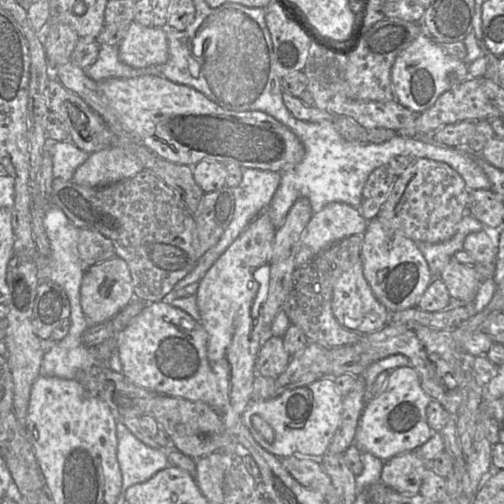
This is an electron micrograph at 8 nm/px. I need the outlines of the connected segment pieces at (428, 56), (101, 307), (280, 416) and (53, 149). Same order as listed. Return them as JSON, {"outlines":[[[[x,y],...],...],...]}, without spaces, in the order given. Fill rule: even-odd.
{"outlines":[[[[425,33],[418,35],[397,55],[391,68],[391,85],[395,99],[415,113],[427,110],[442,93],[468,78],[468,65],[449,55]]],[[[117,256],[87,268],[80,286],[80,304],[89,325],[111,320],[134,298],[132,278],[125,260]]],[[[324,377],[263,402],[250,401],[242,413],[242,422],[262,448],[279,458],[302,455],[323,456],[339,426],[342,399],[343,396],[338,392],[334,379]],[[254,415],[259,415],[273,428],[274,441],[272,443],[267,442],[253,427]]],[[[73,142],[48,143],[47,151],[53,158],[53,176],[70,181],[75,170],[89,157],[89,153],[79,149]]]]}

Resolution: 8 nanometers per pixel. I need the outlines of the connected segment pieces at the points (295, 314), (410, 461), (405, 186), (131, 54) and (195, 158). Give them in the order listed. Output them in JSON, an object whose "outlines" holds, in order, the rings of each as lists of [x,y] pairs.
{"outlines":[[[[362,235],[346,237],[333,243],[310,262],[296,267],[293,271],[282,310],[288,316],[291,324],[301,328],[309,342],[315,342],[327,348],[336,348],[354,344],[363,335],[342,327],[331,309],[334,284],[342,272],[360,257],[362,242]]],[[[408,451],[384,461],[381,482],[401,494],[418,494],[427,467],[416,451]]],[[[415,158],[396,178],[376,218],[414,242],[444,242],[454,236],[459,222],[468,213],[470,192],[461,175],[449,165],[427,158]]],[[[132,21],[118,44],[119,58],[133,68],[161,66],[168,59],[168,43],[162,28],[146,27]]],[[[162,75],[112,77],[97,83],[124,129],[167,161],[187,166],[194,166],[200,161],[216,161],[234,163],[241,168],[282,172],[300,162],[304,156],[304,147],[299,138],[271,115],[262,111],[226,110],[194,88],[174,83]]]]}

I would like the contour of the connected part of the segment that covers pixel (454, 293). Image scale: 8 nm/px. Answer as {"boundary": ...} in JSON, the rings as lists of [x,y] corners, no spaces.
{"boundary":[[[454,256],[446,263],[439,278],[454,303],[471,304],[481,284],[475,267],[457,262]]]}

